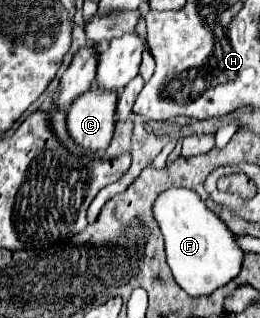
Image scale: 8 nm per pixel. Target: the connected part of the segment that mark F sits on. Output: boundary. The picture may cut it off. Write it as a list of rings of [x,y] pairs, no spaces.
[[[169,187],[153,203],[153,217],[165,237],[167,263],[175,281],[191,295],[209,295],[231,281],[241,269],[243,251],[237,247],[233,233],[191,189]]]

